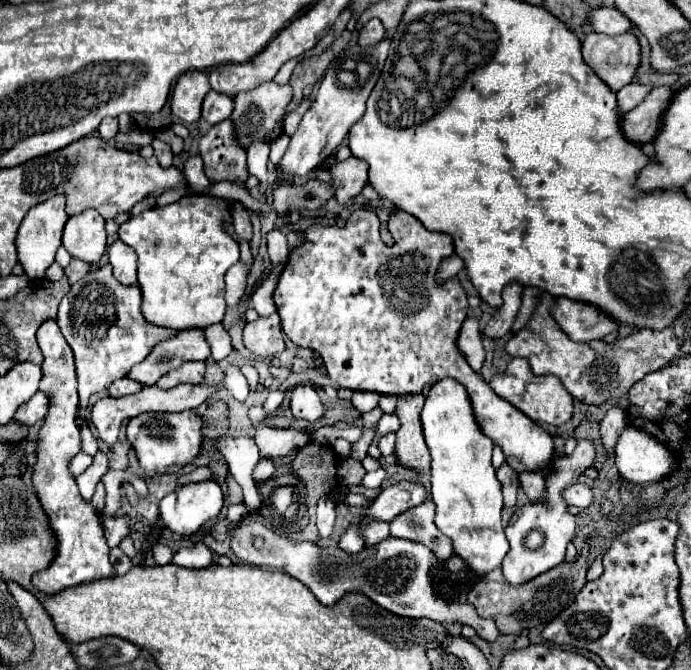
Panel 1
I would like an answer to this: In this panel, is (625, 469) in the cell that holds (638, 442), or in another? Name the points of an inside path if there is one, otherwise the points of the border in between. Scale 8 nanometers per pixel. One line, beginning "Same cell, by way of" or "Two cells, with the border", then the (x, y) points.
Same cell, by way of (636, 456)

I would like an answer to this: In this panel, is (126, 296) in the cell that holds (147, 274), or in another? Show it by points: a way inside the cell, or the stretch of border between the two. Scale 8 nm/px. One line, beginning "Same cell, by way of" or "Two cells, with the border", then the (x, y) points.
Two cells, with the border (138, 285), (142, 295), (141, 315), (143, 315), (145, 321), (154, 326), (168, 327), (178, 332)

